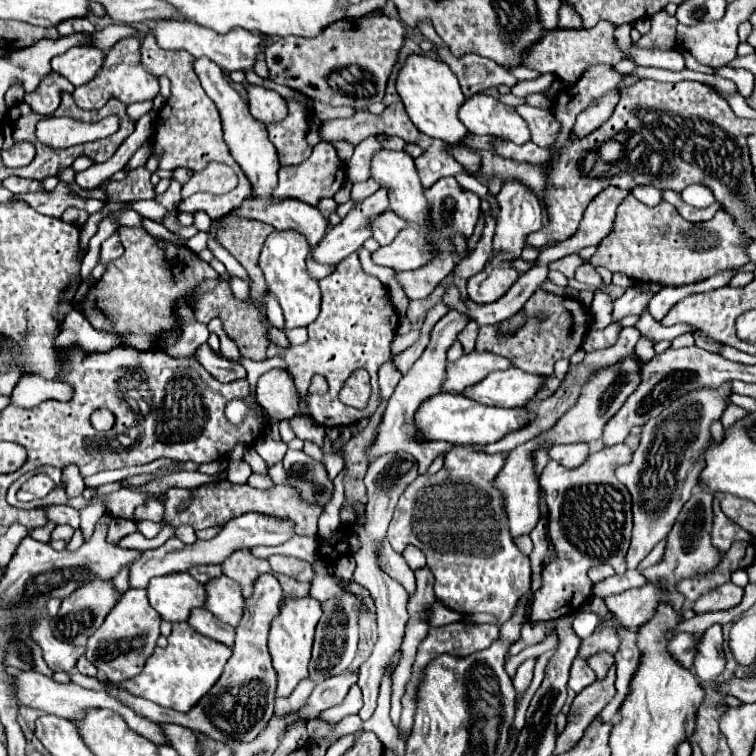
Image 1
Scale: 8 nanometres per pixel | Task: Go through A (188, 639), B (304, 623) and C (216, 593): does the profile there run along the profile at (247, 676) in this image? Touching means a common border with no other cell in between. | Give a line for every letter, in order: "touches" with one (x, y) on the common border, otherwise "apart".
A: touches (171, 707)
B: touches (269, 651)
C: touches (242, 614)

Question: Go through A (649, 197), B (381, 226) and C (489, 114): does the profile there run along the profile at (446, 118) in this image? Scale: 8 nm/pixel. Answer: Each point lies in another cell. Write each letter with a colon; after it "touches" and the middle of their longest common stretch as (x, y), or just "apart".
A: apart
B: apart
C: touches (460, 118)

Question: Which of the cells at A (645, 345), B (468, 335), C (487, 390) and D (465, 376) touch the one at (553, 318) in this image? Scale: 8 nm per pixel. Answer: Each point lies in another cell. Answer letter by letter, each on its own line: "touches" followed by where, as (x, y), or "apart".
A: apart
B: touches (476, 338)
C: touches (529, 371)
D: touches (498, 355)

